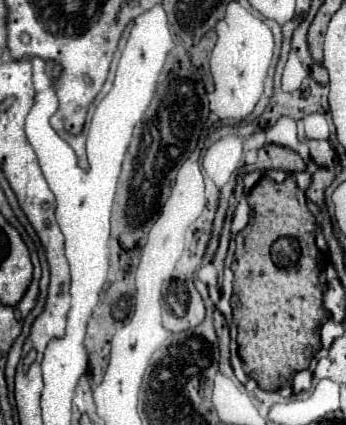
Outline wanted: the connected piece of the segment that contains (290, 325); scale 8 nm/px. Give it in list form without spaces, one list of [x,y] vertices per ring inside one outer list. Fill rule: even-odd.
[[[289,175],[283,183],[275,183],[271,177],[261,181],[247,195],[251,207],[249,225],[237,235],[235,261],[231,265],[235,273],[233,293],[239,303],[235,311],[239,357],[245,373],[257,381],[265,391],[277,391],[291,387],[295,373],[307,369],[305,347],[317,347],[315,329],[327,321],[323,309],[325,263],[315,245],[315,217],[307,207],[305,193],[297,187],[295,175]],[[279,237],[293,237],[299,241],[301,257],[297,267],[279,269],[271,259],[271,245]]]

